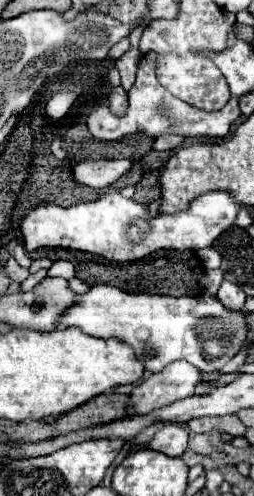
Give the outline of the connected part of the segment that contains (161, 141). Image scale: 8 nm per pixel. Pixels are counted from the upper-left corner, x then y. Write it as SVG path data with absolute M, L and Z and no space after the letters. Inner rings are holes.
M176 134L160 136L158 140L154 140L152 150L158 150L158 152L162 152L162 150L174 150L174 148L178 148L182 142L184 142L184 138L182 138L182 136L176 136Z

